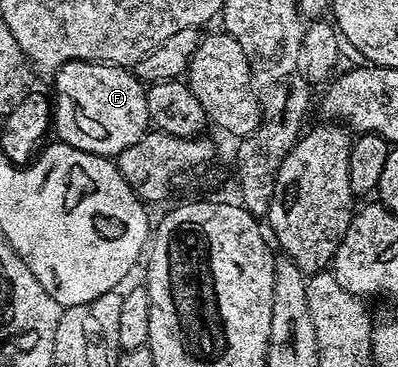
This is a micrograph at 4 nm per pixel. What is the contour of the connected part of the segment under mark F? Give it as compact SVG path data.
M70 62L54 71L53 78L55 78L55 86L53 82L53 130L59 133L56 134L58 141L69 144L81 152L100 154L103 158L114 159L121 152L125 152L125 148L129 148L129 144L137 144L137 140L141 140L141 136L148 133L147 92L144 83L140 82L130 69L121 66L106 66L104 62Z

